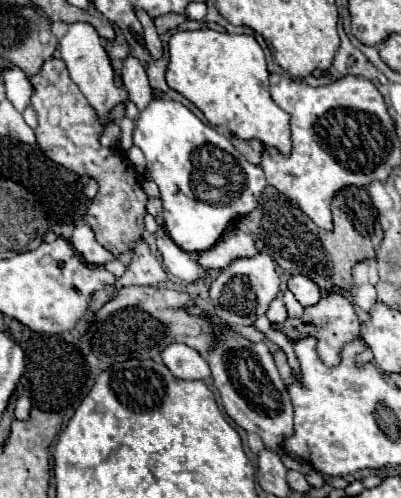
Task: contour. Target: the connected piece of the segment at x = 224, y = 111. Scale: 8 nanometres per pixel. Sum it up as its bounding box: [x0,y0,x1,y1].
[166,29,290,155]

